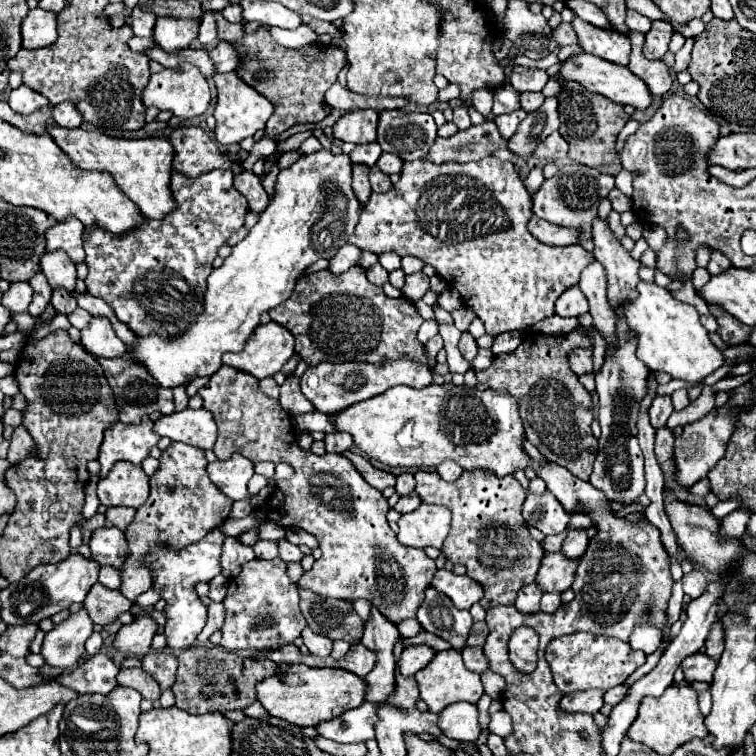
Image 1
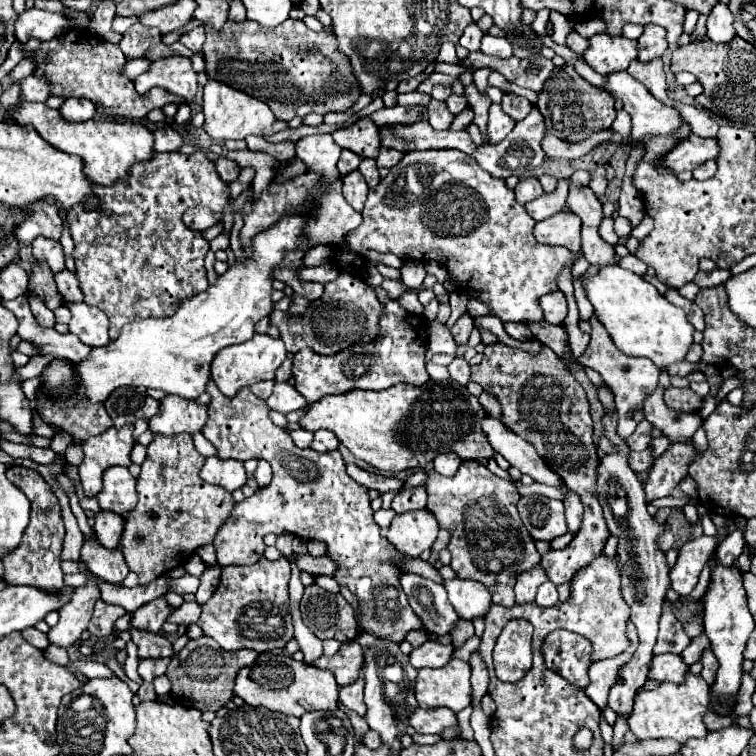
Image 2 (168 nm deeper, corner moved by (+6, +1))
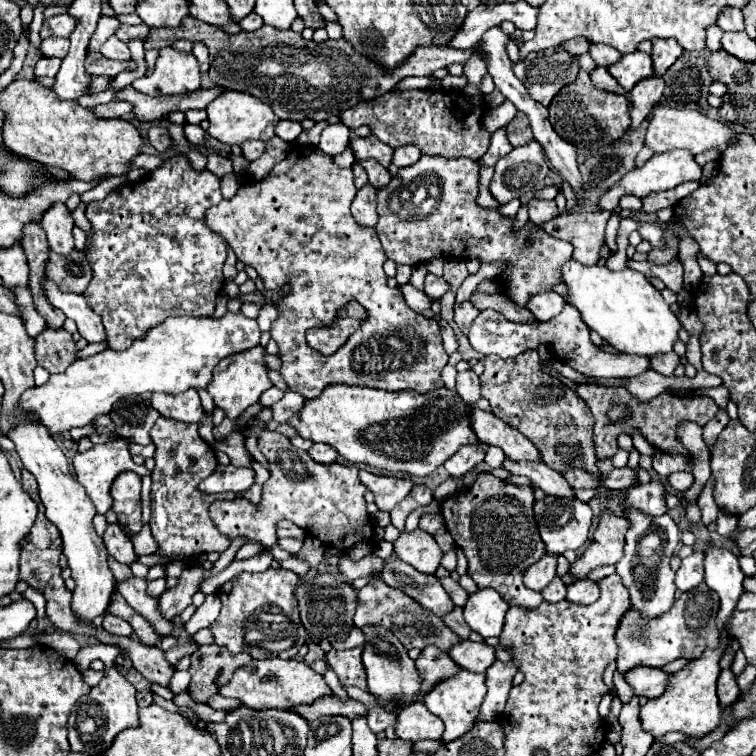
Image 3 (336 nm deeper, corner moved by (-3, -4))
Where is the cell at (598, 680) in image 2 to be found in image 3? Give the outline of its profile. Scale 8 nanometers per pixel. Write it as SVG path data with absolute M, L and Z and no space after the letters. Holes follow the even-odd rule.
M698 584L692 592L684 592L664 616L656 616L652 620L644 620L640 612L630 608L620 618L620 628L616 630L616 644L620 648L616 664L618 670L624 674L634 666L652 666L660 668L672 660L698 658L708 646L718 646L718 628L716 628L716 612L720 608L718 596L706 586Z

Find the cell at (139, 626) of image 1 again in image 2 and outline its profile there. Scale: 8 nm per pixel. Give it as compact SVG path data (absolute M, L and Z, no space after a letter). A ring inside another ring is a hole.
M159 597L143 607L139 607L131 621L129 621L129 627L143 627L145 631L161 631L165 619L169 617L169 603Z

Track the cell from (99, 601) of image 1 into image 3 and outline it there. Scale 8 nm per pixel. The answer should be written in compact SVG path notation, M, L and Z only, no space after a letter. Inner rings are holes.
M106 614L104 616L104 624L102 624L108 632L112 632L112 634L118 634L118 636L130 636L132 634L132 626L126 622L126 620L122 620L122 618L116 618L116 616L112 616L112 614Z

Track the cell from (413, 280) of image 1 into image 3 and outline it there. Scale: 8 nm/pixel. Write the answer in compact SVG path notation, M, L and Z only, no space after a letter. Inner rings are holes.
M428 274L426 276L426 282L424 282L424 292L432 298L432 300L440 300L448 290L448 283L444 278L438 278L434 274Z

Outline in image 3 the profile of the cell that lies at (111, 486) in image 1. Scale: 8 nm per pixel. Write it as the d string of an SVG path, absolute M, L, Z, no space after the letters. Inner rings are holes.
M122 472L110 488L114 500L112 510L118 514L118 524L126 528L130 536L142 530L140 514L140 476L134 472Z

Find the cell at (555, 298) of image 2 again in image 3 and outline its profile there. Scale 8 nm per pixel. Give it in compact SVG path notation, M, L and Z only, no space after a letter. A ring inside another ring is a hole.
M538 292L536 296L532 296L532 300L528 300L526 308L536 316L536 320L546 322L562 312L564 298L556 292Z

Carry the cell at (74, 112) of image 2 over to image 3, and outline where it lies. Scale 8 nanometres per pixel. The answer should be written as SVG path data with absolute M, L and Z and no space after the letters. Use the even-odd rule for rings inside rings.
M112 100L108 104L100 104L100 106L92 108L92 110L100 118L120 118L120 116L132 112L132 104L128 104L126 100Z

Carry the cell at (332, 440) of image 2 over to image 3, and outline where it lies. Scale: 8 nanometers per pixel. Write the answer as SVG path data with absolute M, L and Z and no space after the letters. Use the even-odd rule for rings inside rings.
M314 444L310 450L308 450L308 454L312 456L312 460L316 460L318 464L330 464L330 462L334 462L336 460L336 450L332 448L332 446L328 446L328 444Z

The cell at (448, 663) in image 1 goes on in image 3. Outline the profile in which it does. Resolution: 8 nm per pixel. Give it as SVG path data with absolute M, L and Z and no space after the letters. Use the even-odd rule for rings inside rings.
M462 670L456 676L440 682L432 692L426 694L426 698L424 698L426 708L432 714L436 714L446 726L446 730L442 734L442 742L452 742L452 740L464 736L466 732L470 732L470 728L474 726L474 722L480 714L480 706L482 706L484 696L486 696L484 674L474 674L474 672L468 672L468 670Z

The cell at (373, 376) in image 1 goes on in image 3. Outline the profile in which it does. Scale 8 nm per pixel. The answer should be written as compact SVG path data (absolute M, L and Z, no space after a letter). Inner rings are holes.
M296 146L296 148L292 148L292 150L288 152L288 156L286 156L282 162L278 162L278 164L270 170L270 174L268 174L266 178L254 180L254 178L250 178L250 176L244 174L240 182L242 182L242 186L240 186L240 190L238 190L238 194L236 194L234 198L222 200L220 204L212 206L212 208L206 212L206 222L208 222L208 226L210 226L214 232L222 234L222 236L228 240L228 244L230 244L230 248L234 250L234 254L236 254L238 260L242 260L246 266L252 266L252 268L258 272L258 276L262 278L266 290L284 292L282 300L276 304L276 308L278 308L280 314L278 314L278 318L272 322L270 334L272 334L272 338L276 340L278 350L280 350L280 352L278 352L280 362L282 362L280 374L282 374L284 382L288 384L288 390L298 392L298 394L302 394L304 398L310 400L310 398L320 396L320 392L322 392L328 384L350 384L350 386L354 384L354 386L380 388L380 390L388 390L388 392L414 390L414 392L418 392L418 394L428 394L428 392L434 392L434 390L442 388L444 384L442 384L440 372L442 372L442 368L448 364L448 354L444 352L444 346L442 346L440 326L438 326L436 320L428 320L428 318L412 312L412 310L406 306L404 296L402 296L400 290L388 288L388 284L386 284L388 276L386 276L384 270L382 270L382 264L386 262L386 256L384 256L384 250L382 250L380 240L378 240L378 236L376 236L376 230L374 230L374 228L362 228L360 224L356 224L356 220L354 220L352 214L350 214L350 204L352 204L352 200L354 200L354 196L356 196L356 188L354 188L354 182L352 182L352 168L340 168L340 166L336 166L336 164L334 164L334 158L332 158L332 156L324 156L324 152L320 152L316 146ZM350 302L358 302L358 304L366 310L364 324L360 324L360 328L358 328L352 336L348 336L346 344L344 344L340 350L336 350L334 354L324 356L324 354L312 350L312 348L306 344L306 338L304 338L304 336L306 336L306 330L318 328L318 326L332 326L334 320L338 318L338 310L344 308L344 306L350 304Z

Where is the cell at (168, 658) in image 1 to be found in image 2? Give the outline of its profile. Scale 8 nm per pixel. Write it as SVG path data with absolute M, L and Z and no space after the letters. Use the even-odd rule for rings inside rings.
M131 629L131 639L137 645L139 659L167 659L173 655L173 645L165 635Z

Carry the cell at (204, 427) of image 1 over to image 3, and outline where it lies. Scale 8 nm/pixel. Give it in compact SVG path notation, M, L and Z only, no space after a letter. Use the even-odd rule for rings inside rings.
M196 390L182 392L180 396L168 396L164 392L154 392L150 398L150 404L162 416L182 420L182 422L198 422L204 414L204 408L200 404L200 396Z

